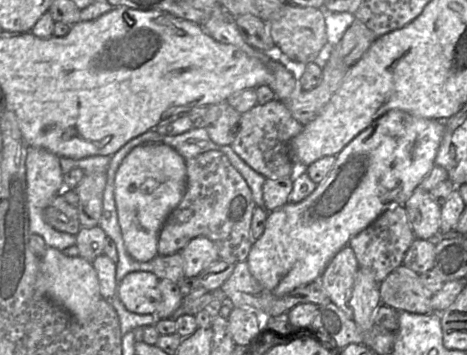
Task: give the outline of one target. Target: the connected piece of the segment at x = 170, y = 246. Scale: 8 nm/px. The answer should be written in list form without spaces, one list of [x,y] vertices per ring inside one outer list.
[[[210,150],[185,160],[186,191],[159,233],[158,254],[181,252],[190,240],[204,236],[215,243],[220,259],[230,263],[247,260],[254,243],[251,222],[256,208],[247,182],[220,151]]]

